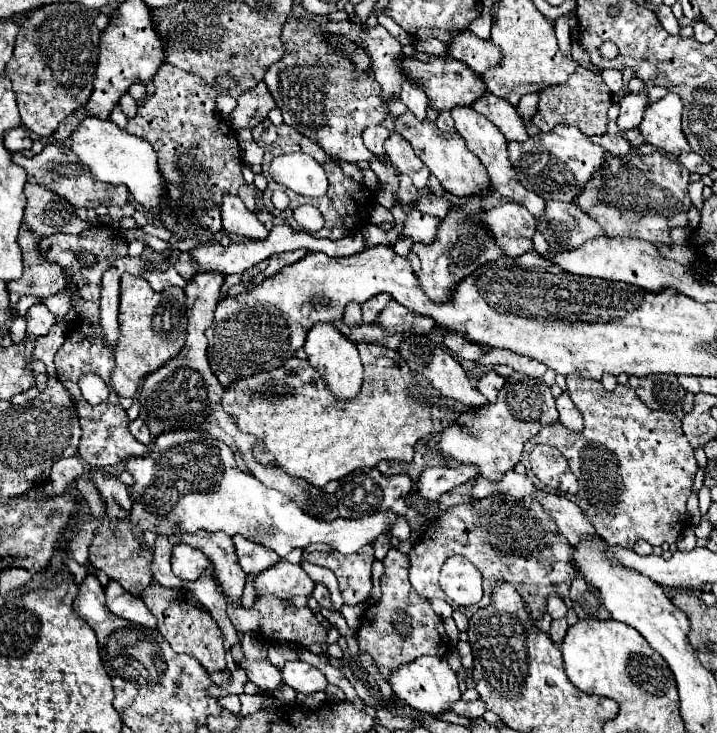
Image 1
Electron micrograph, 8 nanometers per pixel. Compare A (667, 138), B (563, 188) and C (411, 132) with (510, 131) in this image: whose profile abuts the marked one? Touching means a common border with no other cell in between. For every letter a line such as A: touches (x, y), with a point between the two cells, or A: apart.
A: apart
B: touches (518, 140)
C: apart

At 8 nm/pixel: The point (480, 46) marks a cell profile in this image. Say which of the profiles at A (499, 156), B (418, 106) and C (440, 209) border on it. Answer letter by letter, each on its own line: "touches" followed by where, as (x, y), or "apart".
A: apart
B: apart
C: apart

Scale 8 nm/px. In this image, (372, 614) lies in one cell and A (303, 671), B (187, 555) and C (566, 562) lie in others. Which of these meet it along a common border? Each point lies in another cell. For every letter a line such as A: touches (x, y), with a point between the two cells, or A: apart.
A: apart
B: apart
C: touches (410, 582)

